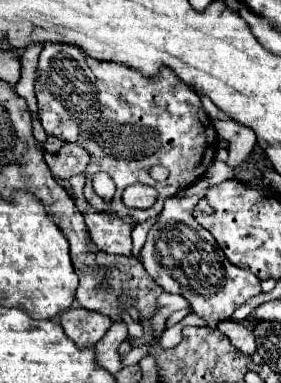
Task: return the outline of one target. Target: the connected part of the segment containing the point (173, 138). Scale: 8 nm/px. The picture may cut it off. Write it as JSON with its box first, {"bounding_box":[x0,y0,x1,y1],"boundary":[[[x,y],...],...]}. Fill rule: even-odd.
{"bounding_box":[35,43,219,223],"boundary":[[[47,43],[43,45],[43,51],[39,55],[37,63],[37,85],[35,85],[35,95],[39,103],[39,119],[47,135],[59,137],[67,143],[77,143],[85,147],[85,151],[91,155],[91,161],[85,171],[85,197],[91,203],[95,211],[107,211],[117,217],[129,217],[133,223],[143,223],[147,219],[155,219],[163,211],[163,201],[177,193],[179,189],[189,187],[193,181],[197,181],[197,169],[207,161],[207,167],[213,163],[217,147],[219,147],[219,137],[213,129],[213,123],[209,115],[205,113],[201,99],[197,93],[193,93],[187,85],[183,85],[169,69],[161,69],[161,73],[153,79],[143,77],[139,71],[127,67],[127,65],[115,65],[115,63],[105,63],[105,61],[95,61],[83,53],[83,49],[75,45],[65,45],[65,43]],[[153,165],[163,165],[169,167],[171,175],[167,181],[157,183],[151,179],[149,169]],[[97,171],[107,171],[115,185],[117,193],[113,201],[107,205],[91,187],[91,179]],[[133,183],[145,183],[151,185],[159,191],[157,203],[147,209],[129,209],[121,201],[121,193],[127,185]]]}

